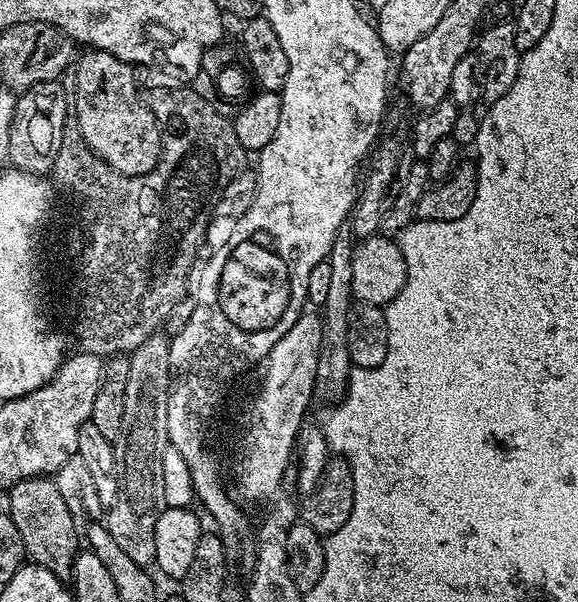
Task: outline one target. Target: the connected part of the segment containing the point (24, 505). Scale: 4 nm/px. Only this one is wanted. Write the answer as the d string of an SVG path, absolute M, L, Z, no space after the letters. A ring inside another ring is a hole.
M31 476L16 483L7 496L6 511L22 538L27 559L50 570L50 574L54 574L60 580L71 581L72 567L78 551L76 545L78 520L70 510L70 506L66 506L62 494L58 494L55 479L48 476Z

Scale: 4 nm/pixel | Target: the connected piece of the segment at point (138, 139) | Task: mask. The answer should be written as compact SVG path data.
M99 50L85 51L85 56L81 55L79 59L75 61L74 73L76 72L76 106L74 102L74 115L78 126L82 130L82 138L88 143L88 149L91 152L95 152L96 155L101 156L111 168L122 176L145 176L148 171L156 167L156 163L160 161L160 154L162 151L162 131L161 125L156 121L156 115L153 114L151 109L147 106L143 100L141 91L136 90L136 80L134 78L135 69L133 65L128 64L124 60L119 60L114 54L109 52L101 52Z

